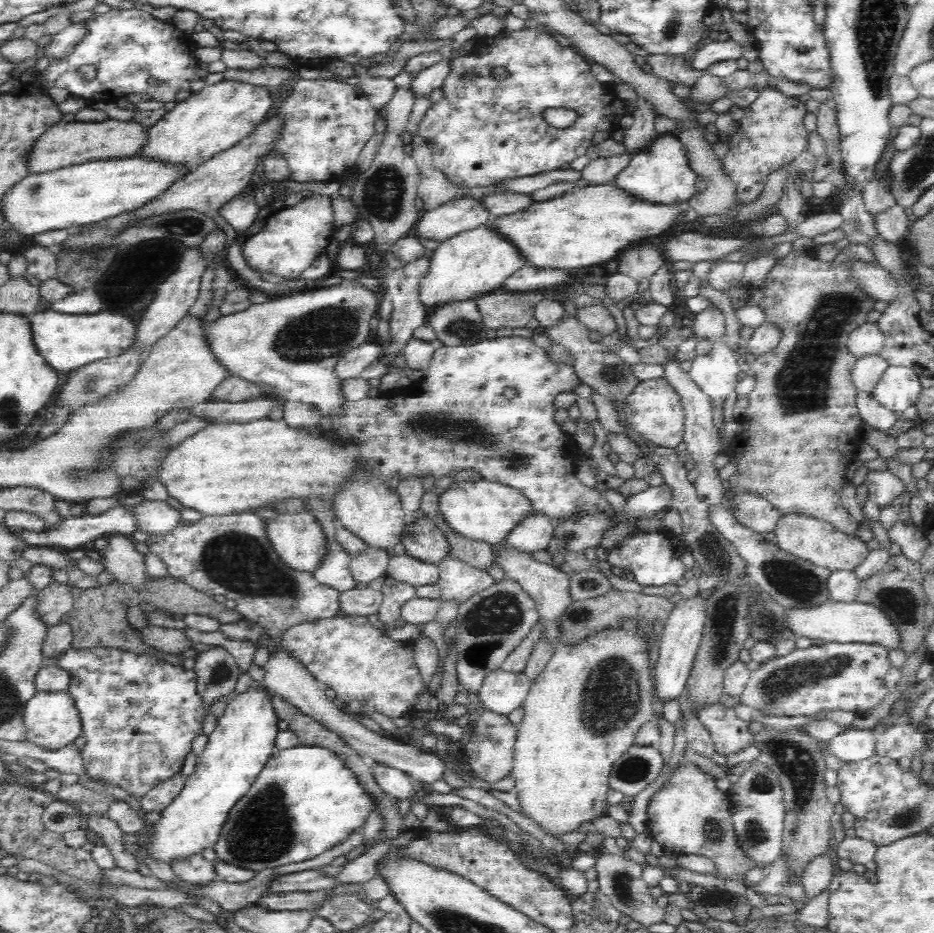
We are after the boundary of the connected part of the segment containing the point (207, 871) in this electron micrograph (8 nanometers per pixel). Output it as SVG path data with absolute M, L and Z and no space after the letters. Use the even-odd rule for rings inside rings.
M201 854L186 855L186 858L173 858L169 862L172 872L180 880L197 884L206 884L217 878L215 861L204 859Z

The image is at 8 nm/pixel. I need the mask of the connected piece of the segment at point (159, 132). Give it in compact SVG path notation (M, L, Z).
M223 79L216 84L205 85L177 103L149 128L148 140L138 156L196 168L254 132L256 126L272 113L272 97L272 89L244 82Z

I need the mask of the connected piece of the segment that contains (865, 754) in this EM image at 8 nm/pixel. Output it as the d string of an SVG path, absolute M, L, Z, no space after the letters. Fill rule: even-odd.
M848 729L828 741L825 754L840 759L843 763L860 762L876 753L876 735L873 730Z

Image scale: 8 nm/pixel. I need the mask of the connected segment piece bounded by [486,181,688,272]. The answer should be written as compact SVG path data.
M612 181L598 186L575 186L560 197L534 202L524 212L491 217L486 227L506 241L512 241L518 247L518 253L526 257L528 265L575 272L614 260L632 244L664 234L682 218L686 207L688 202L650 203L630 195Z

